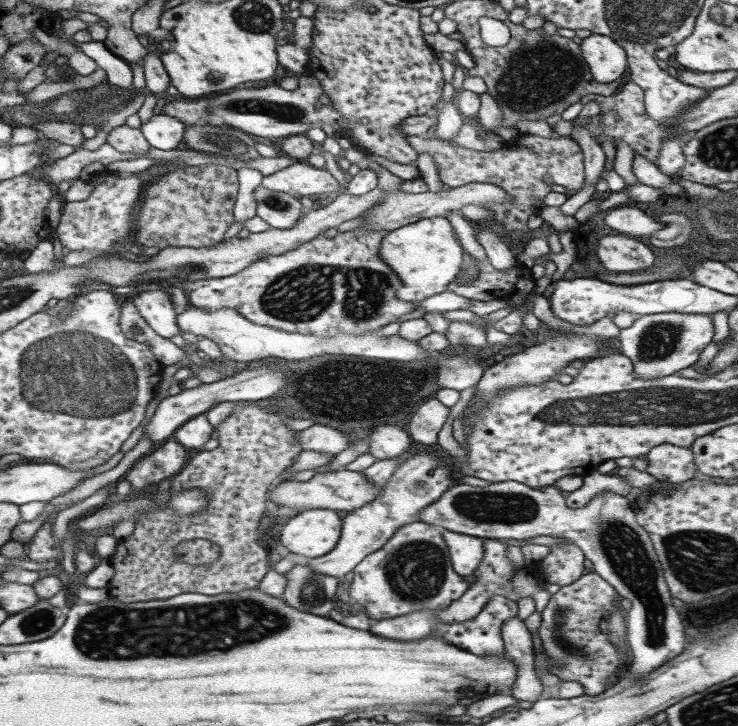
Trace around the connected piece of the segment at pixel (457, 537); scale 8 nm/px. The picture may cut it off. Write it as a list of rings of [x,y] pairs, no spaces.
[[[442,530],[442,538],[448,545],[454,571],[462,576],[474,574],[484,558],[484,539],[451,530]]]

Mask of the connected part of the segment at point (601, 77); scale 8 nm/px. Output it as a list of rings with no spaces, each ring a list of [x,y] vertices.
[[[592,33],[582,39],[580,48],[596,82],[610,84],[628,72],[628,56],[624,48],[616,44],[610,36]]]

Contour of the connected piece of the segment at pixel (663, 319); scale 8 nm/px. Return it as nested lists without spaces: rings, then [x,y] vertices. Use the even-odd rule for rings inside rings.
[[[667,312],[637,316],[630,328],[620,331],[615,342],[620,352],[632,360],[638,378],[654,380],[693,366],[700,353],[713,342],[714,333],[712,315]]]

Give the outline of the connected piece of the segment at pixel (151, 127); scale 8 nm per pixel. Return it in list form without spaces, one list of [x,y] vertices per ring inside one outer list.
[[[152,115],[148,122],[141,123],[140,130],[152,148],[174,150],[184,138],[186,125],[174,116]]]

